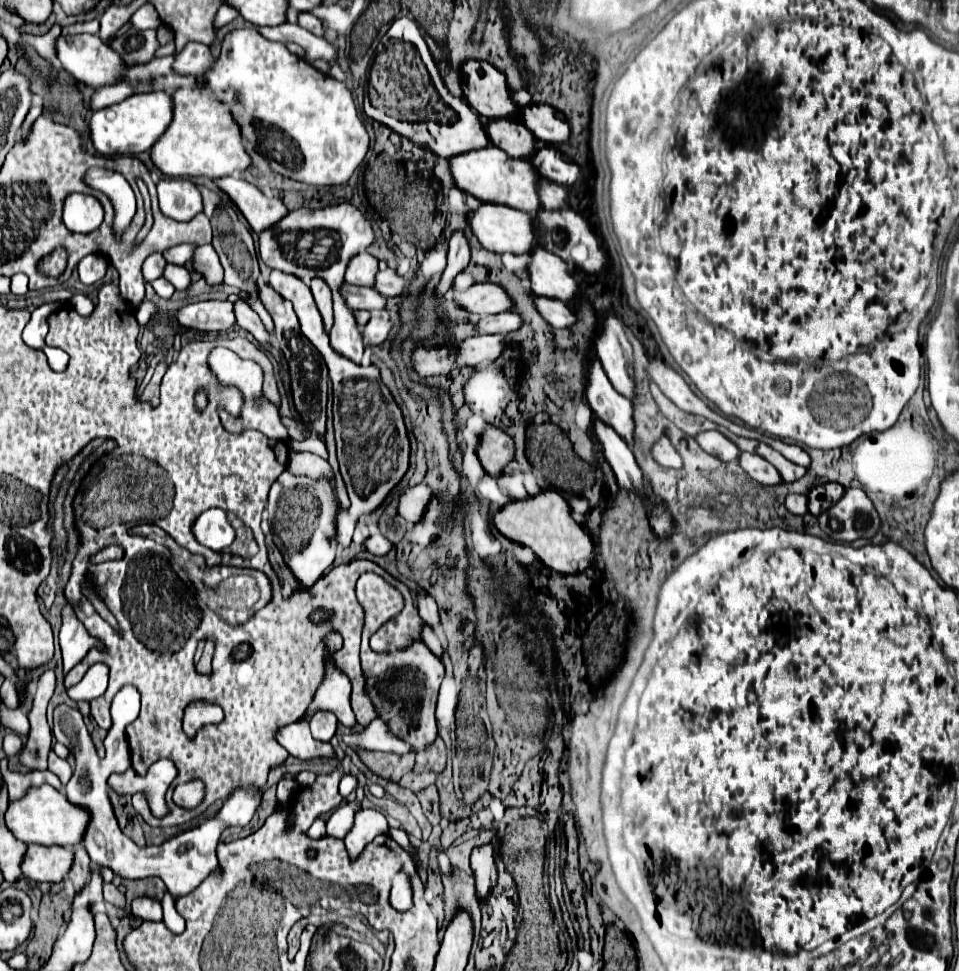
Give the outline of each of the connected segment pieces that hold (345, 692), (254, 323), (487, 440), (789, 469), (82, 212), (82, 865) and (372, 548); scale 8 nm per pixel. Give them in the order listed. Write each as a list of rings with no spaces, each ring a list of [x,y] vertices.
[[[332,665],[328,667],[328,673],[308,711],[308,717],[304,717],[304,719],[308,721],[318,709],[332,711],[338,717],[338,721],[348,729],[354,729],[358,725],[356,715],[350,707],[350,681],[346,675],[336,671]]]
[[[236,301],[236,323],[254,335],[254,339],[260,343],[260,345],[272,345],[274,343],[274,335],[266,331],[264,323],[260,321],[260,317],[248,307],[248,303],[244,301]]]
[[[490,427],[482,439],[480,439],[480,449],[478,449],[478,459],[490,475],[498,477],[506,469],[508,463],[514,461],[514,441],[506,433],[502,433],[496,427]]]
[[[762,443],[762,449],[764,449],[764,451],[762,451],[762,457],[768,459],[768,461],[770,461],[778,471],[780,471],[784,483],[798,481],[798,479],[802,479],[802,477],[806,475],[806,467],[798,467],[796,463],[784,459],[784,455],[780,455],[778,451],[774,451],[774,449],[768,447],[766,443]]]
[[[72,193],[64,202],[62,219],[68,230],[88,233],[102,223],[104,207],[92,195]]]
[[[76,845],[74,849],[76,849],[76,863],[72,865],[72,871],[68,873],[68,877],[74,883],[76,893],[80,893],[90,881],[90,857],[82,845]]]
[[[376,533],[372,535],[368,541],[366,541],[366,549],[372,553],[372,555],[386,555],[388,551],[394,549],[394,543],[390,539],[386,539],[382,533]]]

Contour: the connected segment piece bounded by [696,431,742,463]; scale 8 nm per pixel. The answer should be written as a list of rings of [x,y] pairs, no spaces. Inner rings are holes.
[[[704,431],[704,433],[700,433],[700,435],[696,437],[696,441],[700,443],[700,447],[702,447],[706,453],[710,453],[710,455],[726,461],[726,463],[738,461],[738,457],[740,457],[740,453],[742,453],[728,437],[724,437],[720,431]]]

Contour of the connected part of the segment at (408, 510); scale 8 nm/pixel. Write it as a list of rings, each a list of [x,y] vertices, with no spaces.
[[[424,483],[406,489],[406,493],[400,497],[400,517],[404,517],[410,523],[420,523],[426,515],[428,503],[432,499],[432,489]]]

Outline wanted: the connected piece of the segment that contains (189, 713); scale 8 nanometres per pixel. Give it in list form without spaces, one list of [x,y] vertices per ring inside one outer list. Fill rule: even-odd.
[[[204,699],[192,701],[184,711],[182,727],[190,738],[194,737],[203,726],[208,723],[220,723],[224,717],[220,705],[200,703],[200,701],[204,701]]]

